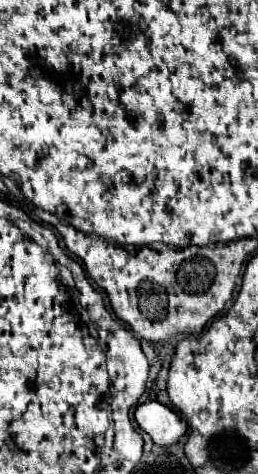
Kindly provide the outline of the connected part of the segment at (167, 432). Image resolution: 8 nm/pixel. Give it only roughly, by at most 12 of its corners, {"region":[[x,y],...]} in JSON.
{"region":[[158,401],[138,405],[136,423],[162,447],[188,429],[178,413]]}

